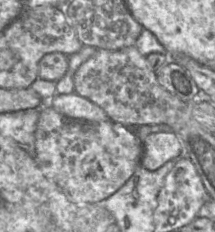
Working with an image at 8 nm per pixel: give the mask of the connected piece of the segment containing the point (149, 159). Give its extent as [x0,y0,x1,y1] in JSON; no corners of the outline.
[141,133,182,171]

